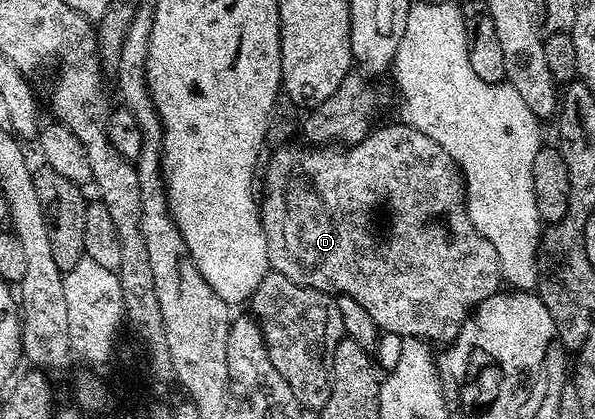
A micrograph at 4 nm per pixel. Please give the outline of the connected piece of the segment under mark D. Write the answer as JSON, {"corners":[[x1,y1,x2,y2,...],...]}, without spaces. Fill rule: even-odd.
{"corners":[[399,124,384,125,381,129,373,128,361,142,346,151,349,153,311,153,300,145,280,149,268,161,268,176,263,178,262,187,290,187,290,181,292,181,292,279,294,283,333,295,353,296,358,303,366,307,366,311,373,317,378,329,384,333,396,333,401,339,427,339,432,343,435,341,451,343,455,341,461,325,468,320,472,310,488,297,501,292,502,270,498,251,494,251,494,243,490,243,490,239,481,235,474,227,472,220,468,218,464,175,456,160,441,145,434,143,430,135,418,131,413,125],[383,201,388,201,389,207,392,208,392,217,396,222,392,225,392,238,385,243,384,250,380,250,376,246,376,233,372,230,372,212]]}

